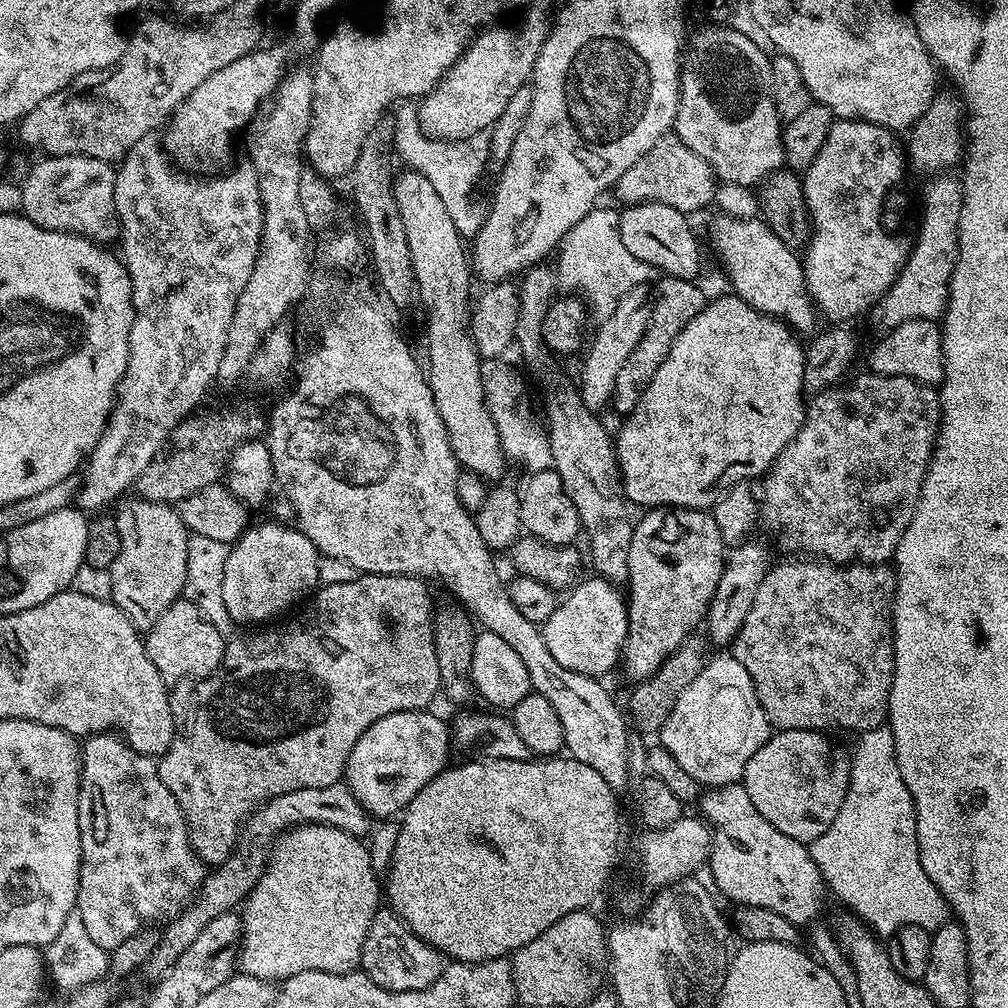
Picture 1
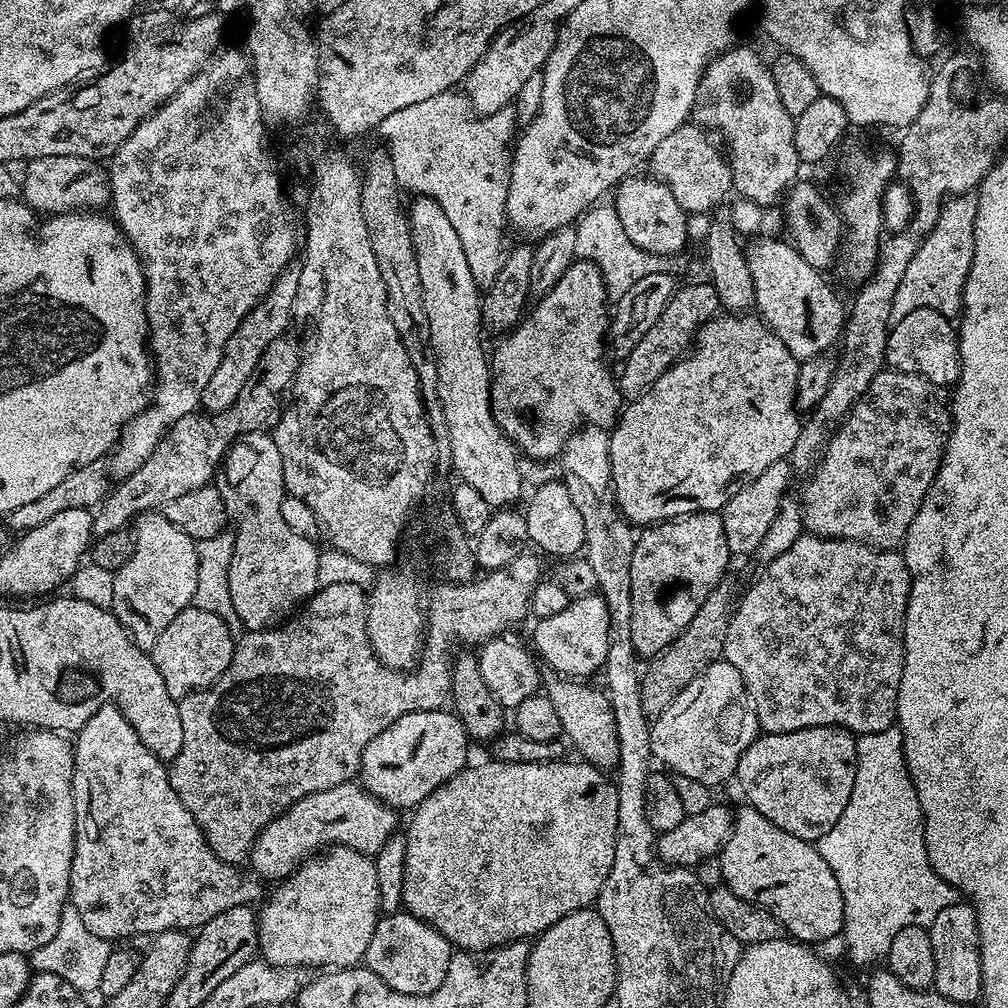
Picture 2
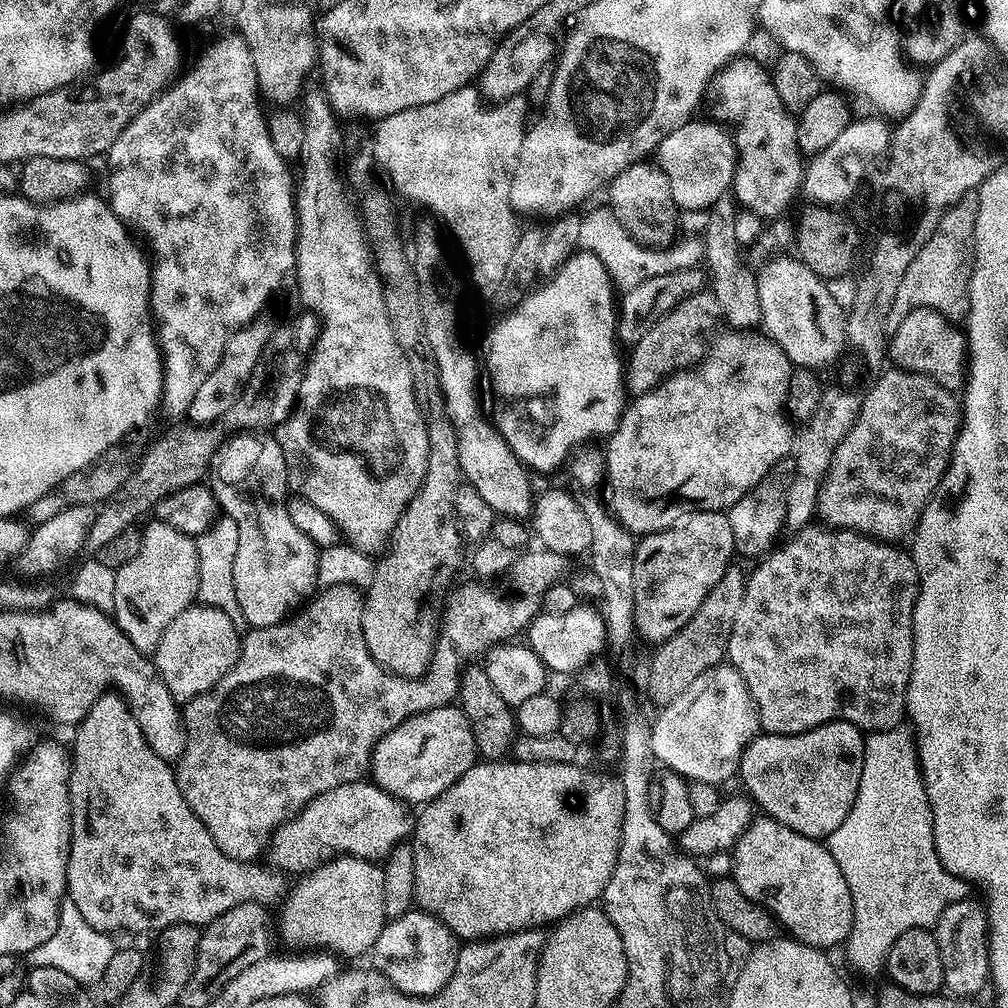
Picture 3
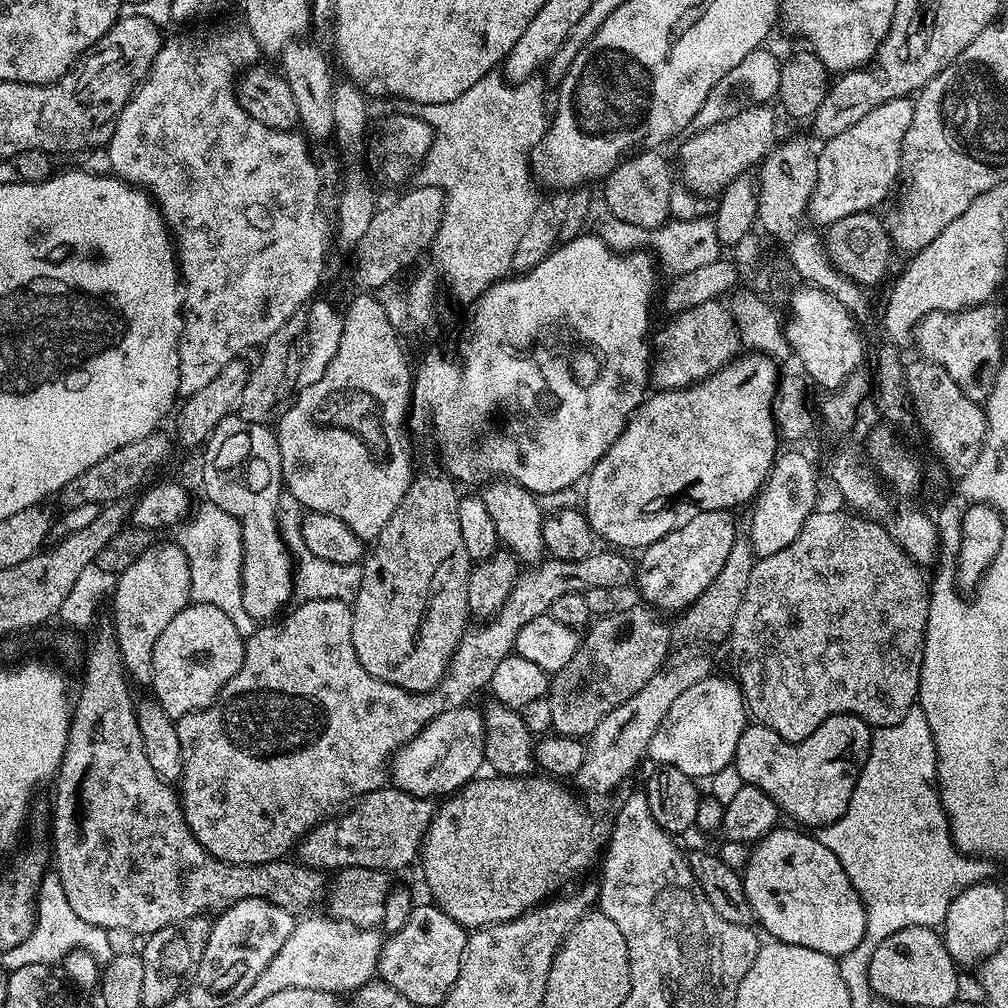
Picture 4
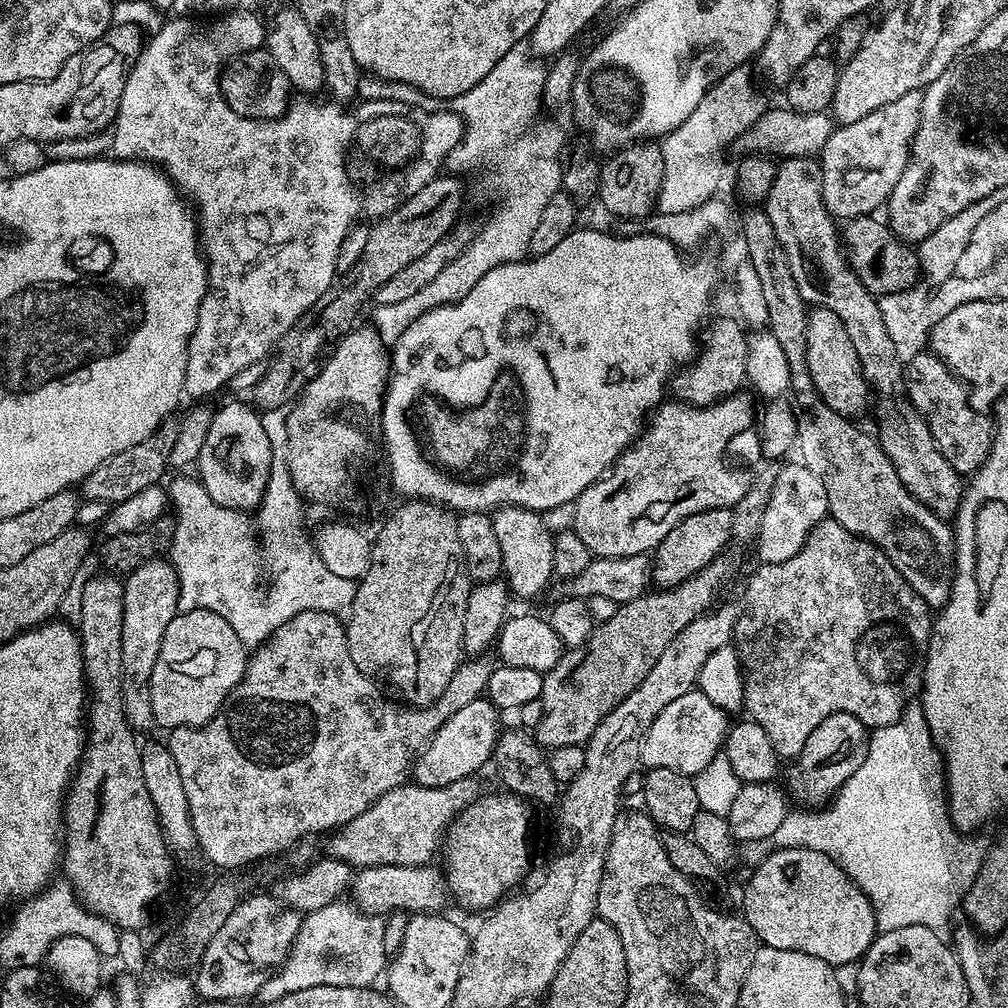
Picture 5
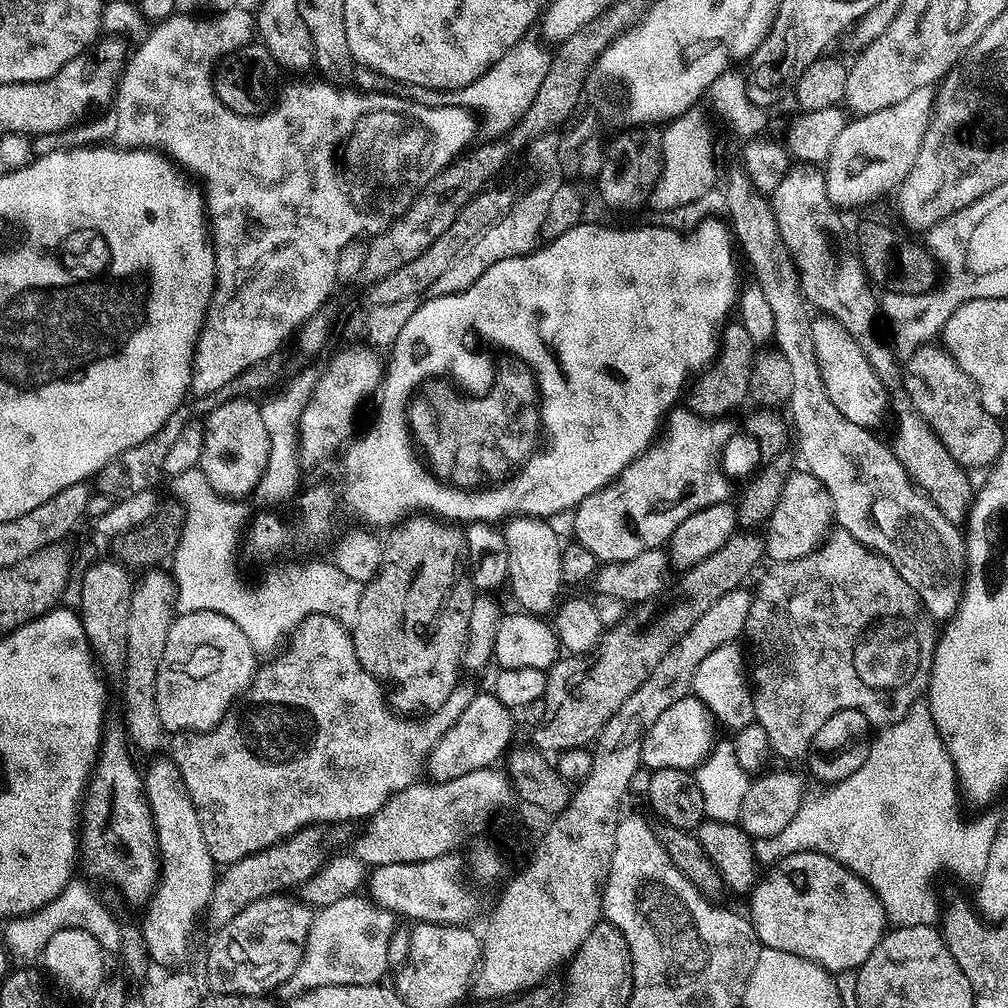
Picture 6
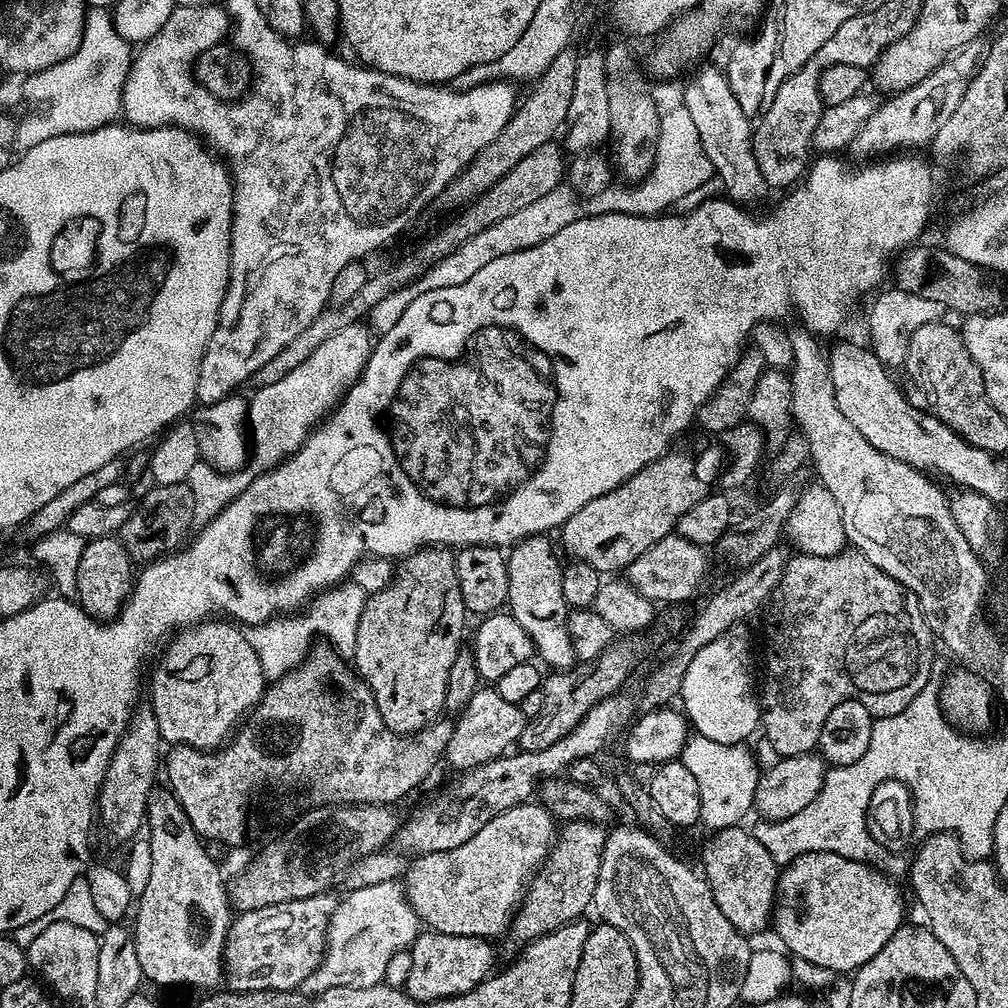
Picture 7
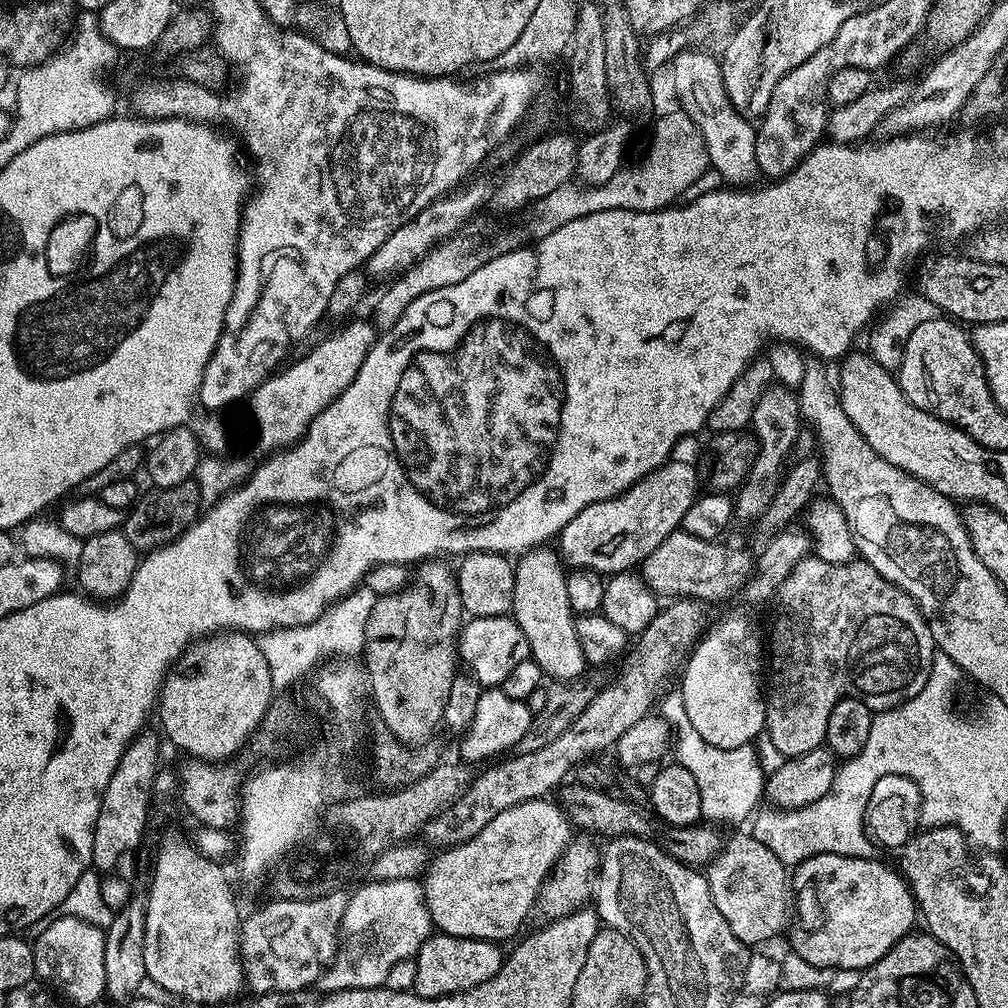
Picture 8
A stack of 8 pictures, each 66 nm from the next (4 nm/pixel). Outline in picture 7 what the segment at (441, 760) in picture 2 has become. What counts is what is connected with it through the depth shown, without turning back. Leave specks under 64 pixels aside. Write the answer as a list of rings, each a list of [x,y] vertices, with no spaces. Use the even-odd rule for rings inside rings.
[[[481,686],[476,689],[474,698],[470,698],[470,702],[453,723],[450,742],[444,751],[446,761],[448,760],[450,767],[457,768],[457,773],[463,774],[486,762],[497,760],[519,741],[525,723],[518,704],[506,702],[506,698],[502,698],[495,687]]]

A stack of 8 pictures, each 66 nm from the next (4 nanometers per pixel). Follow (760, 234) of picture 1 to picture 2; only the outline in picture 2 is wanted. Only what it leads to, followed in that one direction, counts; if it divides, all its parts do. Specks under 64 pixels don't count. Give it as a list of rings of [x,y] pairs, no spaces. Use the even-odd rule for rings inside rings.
[[[768,240],[747,249],[748,269],[756,295],[754,308],[760,311],[759,319],[775,336],[782,338],[786,350],[803,362],[825,355],[835,344],[837,347],[844,330],[846,308],[820,277],[823,276],[821,269],[810,266],[791,243],[781,240]]]

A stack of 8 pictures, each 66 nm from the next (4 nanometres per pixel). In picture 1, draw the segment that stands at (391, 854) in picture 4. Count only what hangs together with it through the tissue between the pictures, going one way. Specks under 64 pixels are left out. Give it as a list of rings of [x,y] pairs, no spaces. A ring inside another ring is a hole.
[[[344,782],[317,788],[290,790],[290,794],[278,794],[273,800],[266,801],[261,808],[256,809],[248,817],[240,833],[238,851],[225,864],[213,867],[205,875],[200,891],[197,892],[192,903],[163,925],[160,941],[152,951],[152,956],[146,965],[146,972],[149,972],[152,978],[163,976],[174,966],[174,962],[178,962],[178,958],[182,958],[186,946],[190,946],[190,942],[194,942],[194,938],[198,938],[198,933],[209,922],[214,922],[218,914],[239,909],[254,890],[261,874],[259,867],[251,868],[252,859],[255,856],[267,857],[279,837],[291,829],[299,828],[302,824],[334,826],[338,830],[346,830],[346,834],[364,838],[369,835],[374,820],[360,805],[358,798],[354,798],[354,794]]]

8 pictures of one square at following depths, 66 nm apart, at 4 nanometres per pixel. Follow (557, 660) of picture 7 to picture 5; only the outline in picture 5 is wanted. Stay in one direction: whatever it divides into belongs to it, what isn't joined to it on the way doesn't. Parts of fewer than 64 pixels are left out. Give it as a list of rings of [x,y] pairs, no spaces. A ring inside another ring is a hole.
[[[505,506],[491,513],[498,546],[502,546],[502,576],[509,589],[520,596],[540,596],[549,591],[554,580],[554,550],[556,542],[553,529],[544,525],[545,517],[529,508]]]

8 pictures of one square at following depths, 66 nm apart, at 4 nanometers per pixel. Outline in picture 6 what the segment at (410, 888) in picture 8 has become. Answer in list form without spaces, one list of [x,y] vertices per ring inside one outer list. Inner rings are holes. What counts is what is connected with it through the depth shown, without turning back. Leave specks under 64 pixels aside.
[[[364,894],[347,896],[342,902],[334,902],[331,906],[319,909],[312,919],[308,942],[304,947],[304,957],[287,982],[280,985],[278,996],[284,1002],[293,996],[301,996],[303,992],[314,990],[318,986],[346,986],[347,984],[374,984],[383,981],[384,972],[389,971],[386,962],[386,946],[390,946],[390,938],[398,930],[397,917],[386,908],[381,908],[375,900]]]

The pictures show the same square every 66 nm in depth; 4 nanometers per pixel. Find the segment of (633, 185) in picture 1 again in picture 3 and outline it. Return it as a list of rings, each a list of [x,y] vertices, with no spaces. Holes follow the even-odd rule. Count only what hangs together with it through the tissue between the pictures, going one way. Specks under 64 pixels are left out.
[[[708,118],[687,120],[685,124],[678,126],[678,130],[674,130],[662,138],[654,156],[658,161],[658,167],[666,174],[666,182],[670,182],[670,194],[674,198],[677,209],[686,212],[707,210],[714,202],[718,202],[718,198],[729,195],[738,163],[738,149],[733,133],[723,123],[713,122]]]

